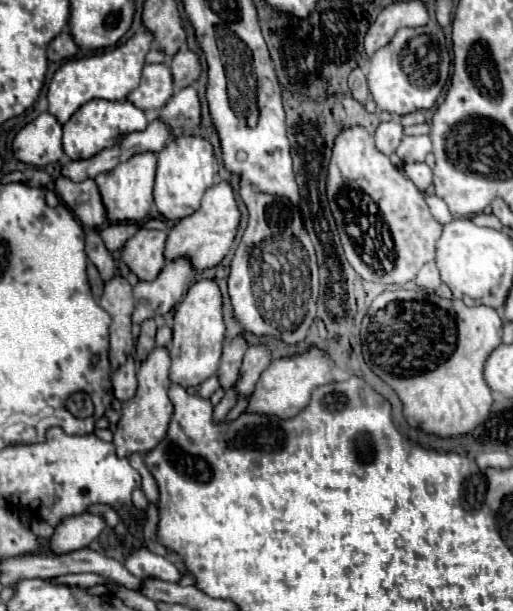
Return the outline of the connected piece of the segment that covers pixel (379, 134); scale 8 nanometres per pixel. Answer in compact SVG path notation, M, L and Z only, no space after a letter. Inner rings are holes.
M390 120L390 122L382 122L374 134L376 138L376 148L384 154L392 154L400 140L404 136L404 126L398 120Z

